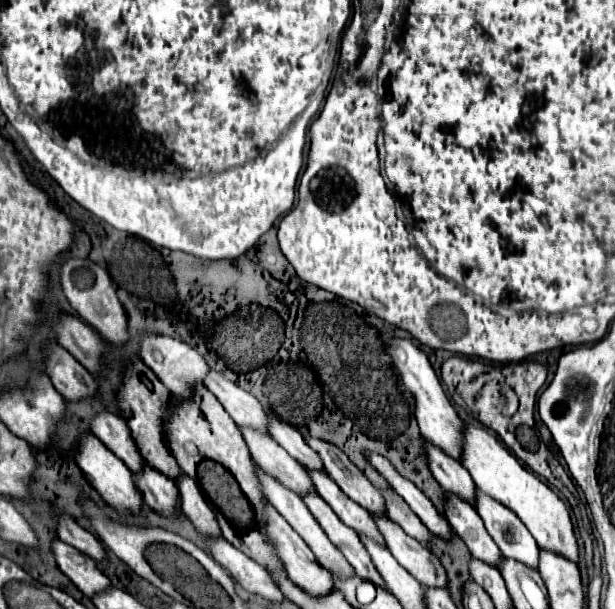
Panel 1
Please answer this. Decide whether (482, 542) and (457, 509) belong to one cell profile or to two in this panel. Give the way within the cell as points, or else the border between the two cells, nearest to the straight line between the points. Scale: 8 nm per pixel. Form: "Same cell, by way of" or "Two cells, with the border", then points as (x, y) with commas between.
Same cell, by way of (470, 519)

